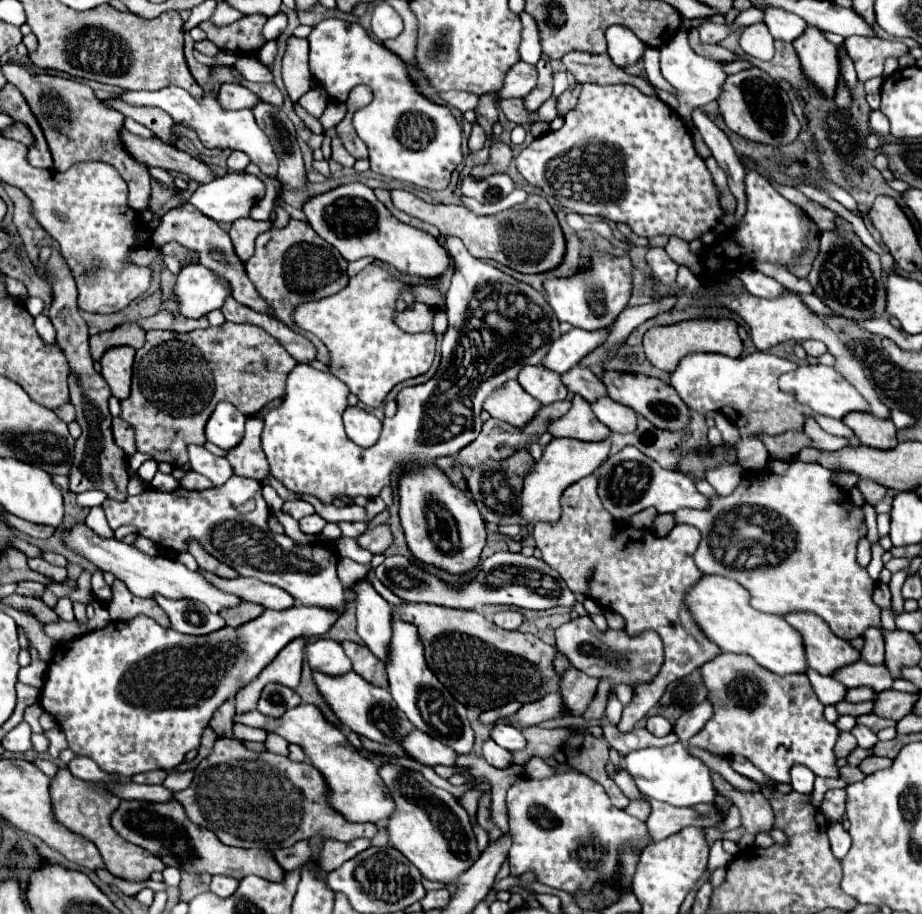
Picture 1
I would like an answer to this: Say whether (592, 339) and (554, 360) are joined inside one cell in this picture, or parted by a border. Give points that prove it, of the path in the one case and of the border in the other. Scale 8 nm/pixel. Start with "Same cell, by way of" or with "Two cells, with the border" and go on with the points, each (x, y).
Same cell, by way of (556, 348)

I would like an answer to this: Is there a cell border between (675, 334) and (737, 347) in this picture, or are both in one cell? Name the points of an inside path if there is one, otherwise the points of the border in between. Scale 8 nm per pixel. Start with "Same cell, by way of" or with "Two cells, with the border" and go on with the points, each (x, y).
Same cell, by way of (675, 335)

